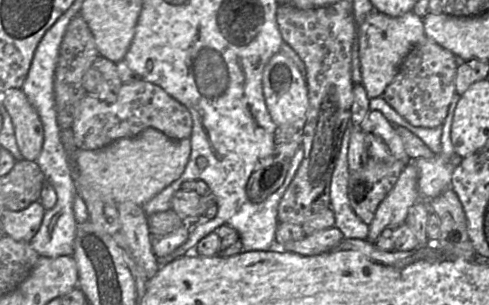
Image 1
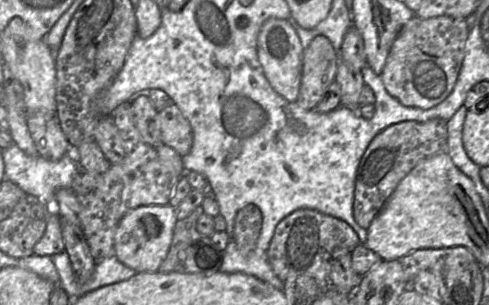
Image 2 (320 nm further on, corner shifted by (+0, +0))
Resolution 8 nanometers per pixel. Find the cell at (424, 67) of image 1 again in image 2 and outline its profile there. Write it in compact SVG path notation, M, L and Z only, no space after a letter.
M440 16L429 19L413 17L392 43L380 75L387 92L402 105L430 109L452 92L465 56L470 20Z

